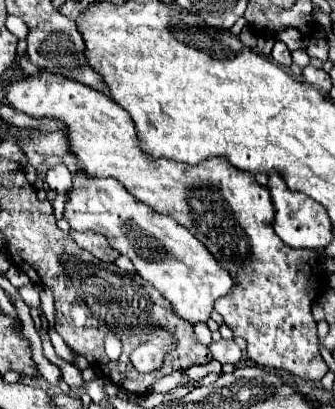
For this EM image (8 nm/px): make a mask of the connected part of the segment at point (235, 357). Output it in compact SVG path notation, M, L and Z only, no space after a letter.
M220 340L220 342L212 342L210 344L210 352L214 356L214 360L218 360L220 364L236 364L240 362L240 348L236 346L234 340Z

